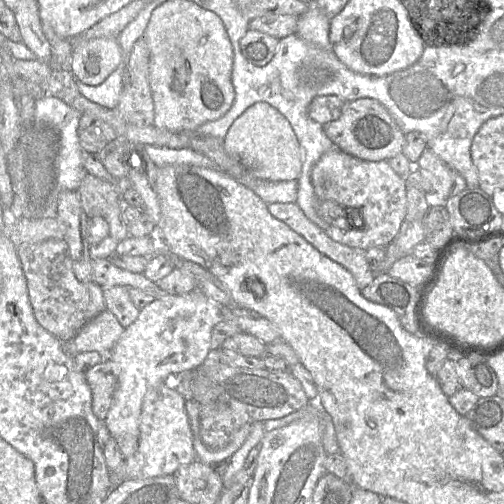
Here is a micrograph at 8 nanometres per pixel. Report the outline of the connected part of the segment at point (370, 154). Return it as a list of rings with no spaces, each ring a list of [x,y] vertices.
[[[361,98],[346,102],[341,116],[323,125],[326,136],[336,147],[366,161],[388,161],[402,153],[406,134],[398,127],[388,110],[378,101]]]

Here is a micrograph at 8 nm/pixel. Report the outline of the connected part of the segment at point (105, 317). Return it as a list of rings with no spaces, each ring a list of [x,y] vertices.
[[[105,309],[85,324],[71,342],[77,353],[96,351],[107,355],[124,330],[113,313]]]

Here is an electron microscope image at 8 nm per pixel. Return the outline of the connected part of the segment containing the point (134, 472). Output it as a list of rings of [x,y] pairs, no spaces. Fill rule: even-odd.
[[[165,382],[150,389],[146,393],[140,415],[140,433],[138,436],[137,450],[132,457],[124,458],[124,463],[118,470],[111,472],[113,488],[129,479],[145,479],[173,475],[179,468],[197,460],[185,403],[185,397],[176,389],[169,387]]]

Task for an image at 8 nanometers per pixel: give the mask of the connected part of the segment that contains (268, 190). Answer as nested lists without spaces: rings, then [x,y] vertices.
[[[234,177],[232,178],[252,190],[266,204],[296,202],[296,180],[271,182],[261,179],[249,179],[245,177],[238,177],[238,179]]]

